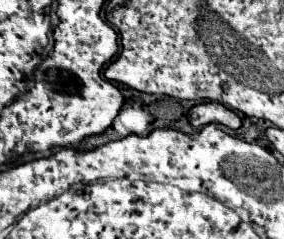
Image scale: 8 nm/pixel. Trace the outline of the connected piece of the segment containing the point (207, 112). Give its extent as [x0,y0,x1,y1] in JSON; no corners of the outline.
[189,102,241,130]

